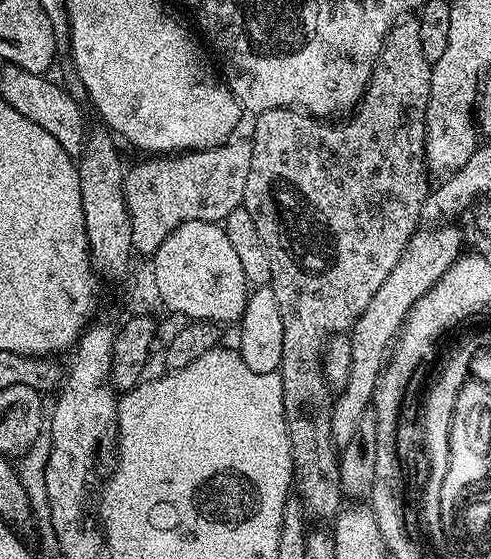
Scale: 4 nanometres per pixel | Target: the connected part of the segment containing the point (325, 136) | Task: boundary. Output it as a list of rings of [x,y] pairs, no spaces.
[[[404,17],[394,26],[392,32],[384,39],[384,48],[380,50],[376,64],[372,66],[372,80],[364,90],[364,95],[356,104],[354,110],[343,121],[325,121],[312,115],[305,115],[299,109],[283,107],[261,111],[255,116],[256,124],[252,127],[250,142],[252,156],[250,157],[250,173],[246,173],[246,189],[242,206],[254,217],[254,225],[258,228],[258,237],[262,237],[262,245],[266,249],[266,257],[270,261],[272,274],[271,289],[278,301],[278,313],[282,313],[282,361],[280,362],[279,377],[282,381],[282,405],[286,417],[288,440],[292,446],[292,473],[294,476],[294,491],[304,506],[305,516],[312,519],[335,520],[342,510],[342,492],[340,489],[340,460],[338,444],[332,437],[332,401],[333,393],[329,391],[324,380],[323,359],[328,340],[335,333],[351,332],[353,323],[370,305],[370,297],[378,293],[378,285],[386,281],[390,269],[398,263],[398,257],[404,252],[404,247],[412,240],[412,236],[421,222],[420,210],[423,201],[430,192],[428,185],[429,172],[424,162],[424,122],[426,121],[426,101],[430,93],[430,73],[432,64],[426,61],[422,54],[422,41],[418,37],[419,18]]]

